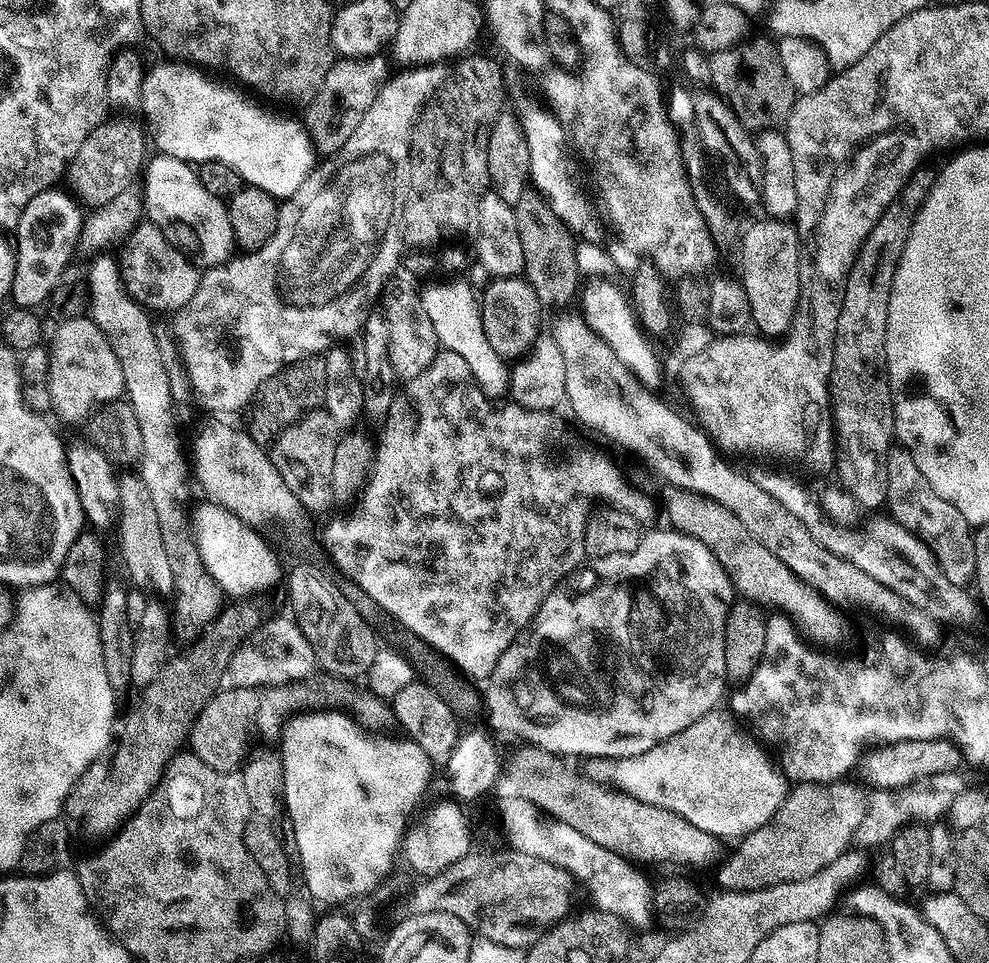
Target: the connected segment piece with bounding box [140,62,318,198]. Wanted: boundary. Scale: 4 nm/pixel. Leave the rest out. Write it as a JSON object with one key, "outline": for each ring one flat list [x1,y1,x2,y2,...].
{"outline":[[164,62,168,64,160,64,157,68,149,67,144,77,144,85,142,86,142,98,140,103,142,105,143,119,146,121,147,127,150,129,150,140,154,145,157,153,173,156,179,160,186,160,193,165,199,166,202,164,221,164,228,166,230,170,234,170,240,176,241,181,245,185,261,188,266,190,266,194,275,196,277,198,287,198,295,194,302,182,306,182,306,178,312,172,313,168,318,163,318,152,314,147,312,137,308,133,307,127,303,123,300,124,296,120,287,120,284,116,271,116,264,108,259,108,252,100,247,100,243,96,245,93,239,87,233,86,231,83,223,84,220,80,211,80,211,75,205,74,199,67,193,66,187,62]]}

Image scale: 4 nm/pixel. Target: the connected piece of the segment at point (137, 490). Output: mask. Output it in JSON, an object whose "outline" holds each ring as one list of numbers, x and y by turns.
{"outline":[[135,475,118,484,118,528,120,524,120,556,133,585,153,584,156,588,168,588,172,582,170,565,166,563,166,550,162,547,162,533,158,526,158,514,154,502,150,502,150,490]]}

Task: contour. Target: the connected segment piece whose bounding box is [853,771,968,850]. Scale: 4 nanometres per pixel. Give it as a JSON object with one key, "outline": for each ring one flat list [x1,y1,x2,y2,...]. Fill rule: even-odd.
{"outline":[[959,771,946,774,932,774,927,778,916,779,905,787,875,789,869,793,866,815,855,830,853,843,862,850,891,843,894,834,902,825,933,824,941,821,952,808,956,798,967,791]]}

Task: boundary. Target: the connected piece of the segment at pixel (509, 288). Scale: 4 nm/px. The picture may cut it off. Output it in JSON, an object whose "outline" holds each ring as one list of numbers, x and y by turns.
{"outline":[[498,276,487,281,488,289,479,297,480,313,482,314,482,330,486,330,486,339,494,351,506,362,515,362,532,351,532,344,541,335,540,315,542,309,538,302,538,294,528,285,527,280,520,276]]}

